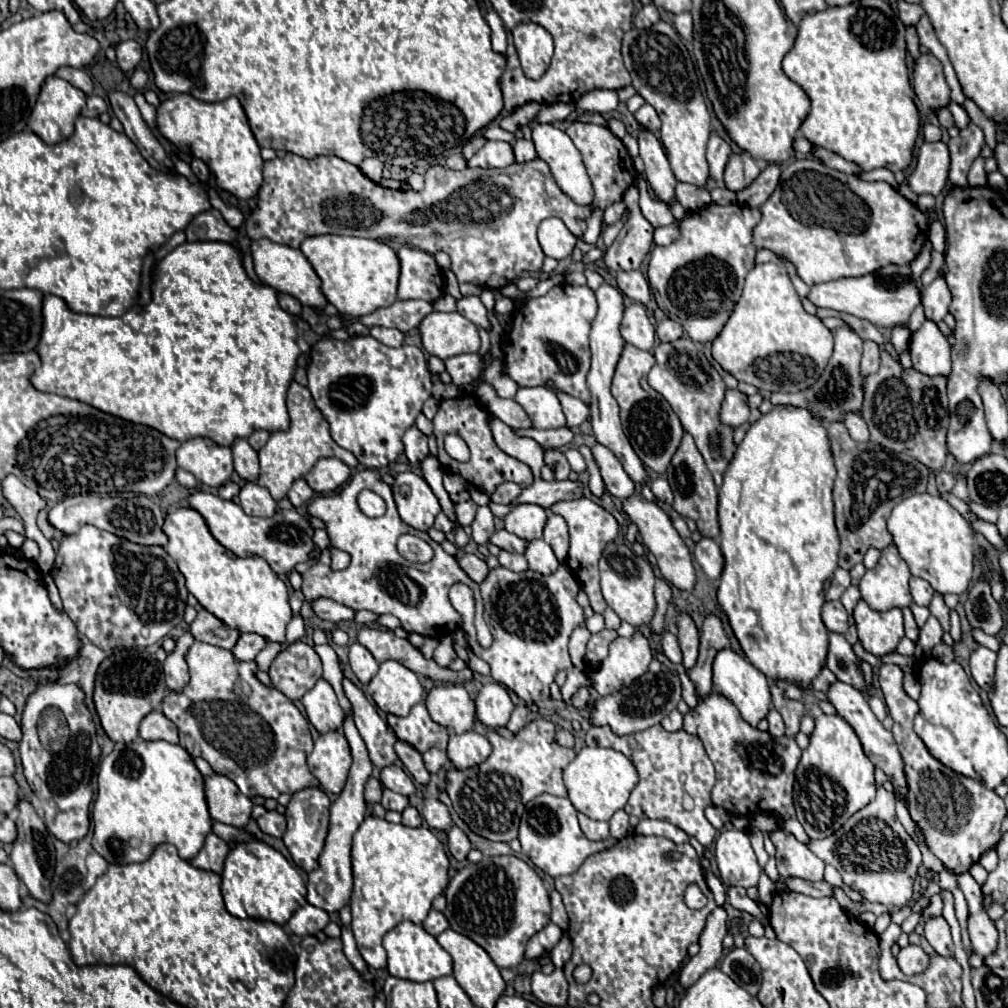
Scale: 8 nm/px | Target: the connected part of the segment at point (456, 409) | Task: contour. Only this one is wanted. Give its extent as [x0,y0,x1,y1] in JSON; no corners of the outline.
[433,395,533,495]

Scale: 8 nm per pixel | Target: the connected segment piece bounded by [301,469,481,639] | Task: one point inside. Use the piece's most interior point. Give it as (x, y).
(378, 578)

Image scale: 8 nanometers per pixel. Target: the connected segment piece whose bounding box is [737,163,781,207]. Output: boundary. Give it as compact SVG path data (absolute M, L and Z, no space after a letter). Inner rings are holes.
M775 163L767 165L747 189L737 193L737 201L747 203L749 207L761 207L769 199L771 191L775 191L775 187L779 183L779 175L781 175L779 165L775 165Z

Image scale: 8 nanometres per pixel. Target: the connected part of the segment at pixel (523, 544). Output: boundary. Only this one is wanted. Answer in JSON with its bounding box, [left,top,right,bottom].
[491,529,527,553]

